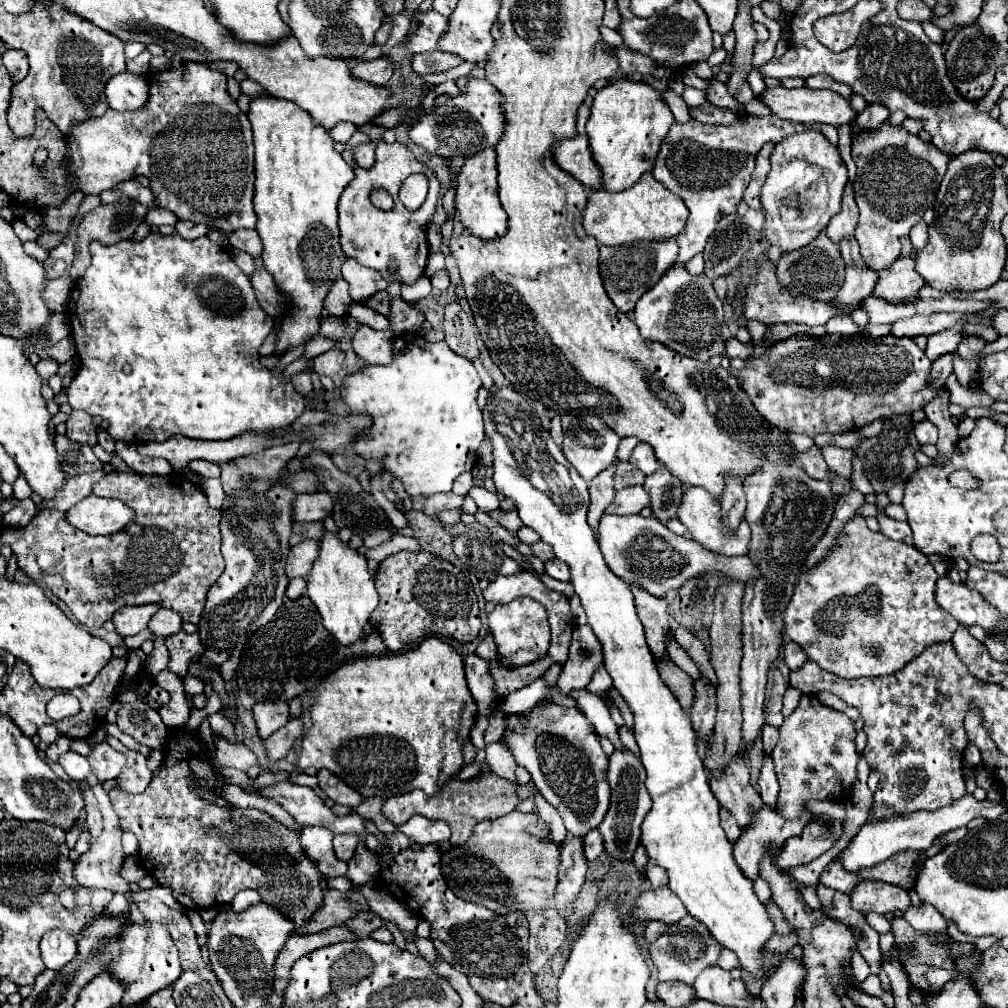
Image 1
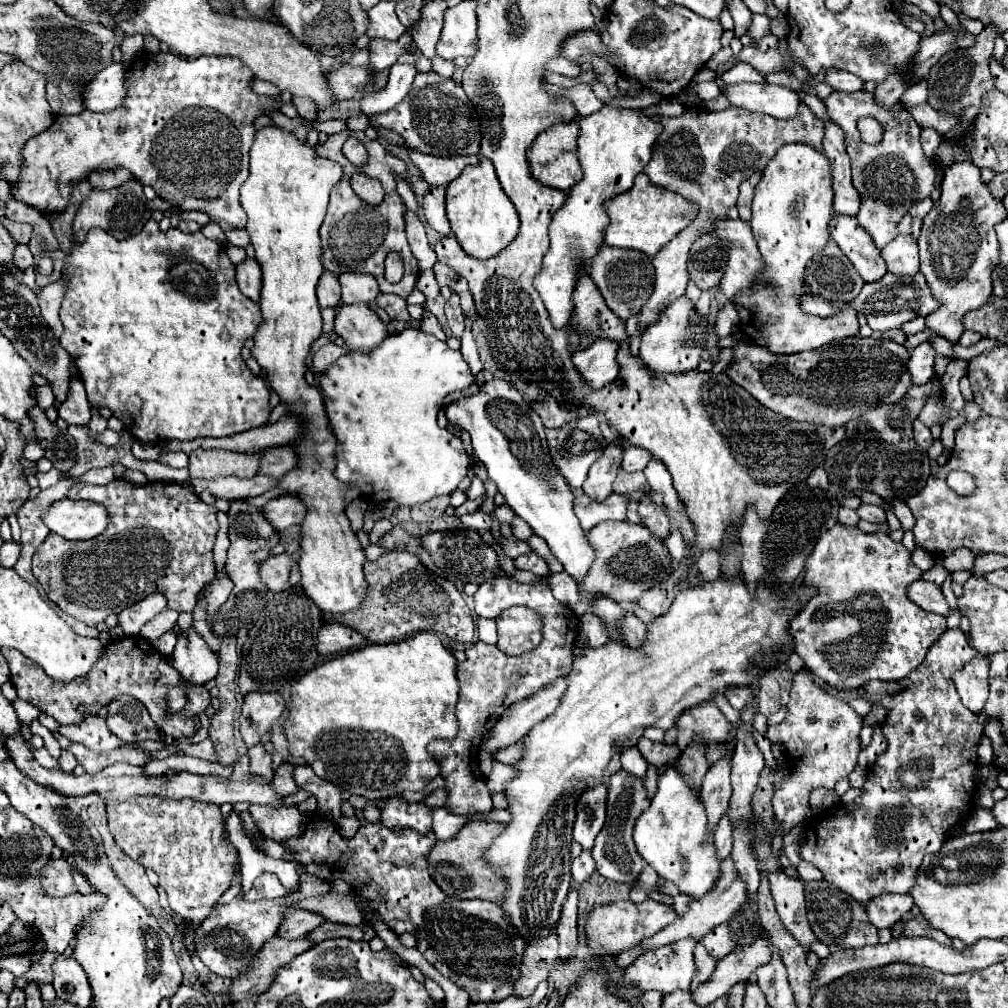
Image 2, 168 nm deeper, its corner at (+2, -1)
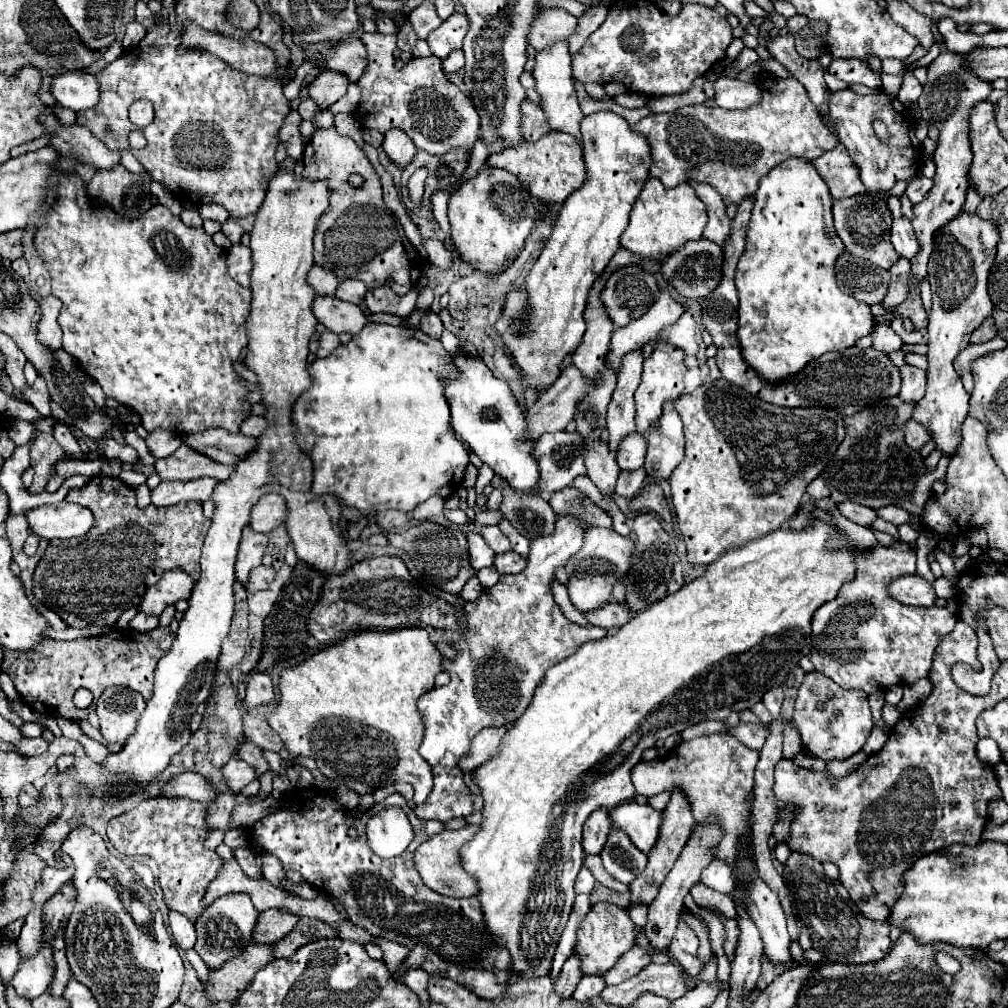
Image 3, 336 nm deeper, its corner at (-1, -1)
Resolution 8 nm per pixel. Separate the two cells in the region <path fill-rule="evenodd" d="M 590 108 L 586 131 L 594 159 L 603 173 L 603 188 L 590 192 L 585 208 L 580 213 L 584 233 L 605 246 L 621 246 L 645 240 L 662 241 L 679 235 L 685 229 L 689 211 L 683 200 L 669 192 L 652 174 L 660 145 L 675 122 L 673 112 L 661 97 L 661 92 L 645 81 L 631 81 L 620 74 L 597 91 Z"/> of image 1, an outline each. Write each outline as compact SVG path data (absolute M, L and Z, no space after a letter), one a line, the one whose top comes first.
M620 74L597 91L590 108L586 131L594 159L603 173L602 189L622 191L634 185L643 173L652 172L660 145L675 122L661 92L645 81L631 81Z
M647 171L634 185L622 191L591 191L580 213L580 224L584 233L595 238L600 245L621 246L637 241L662 241L676 237L685 229L688 215L683 200L669 192L656 181L652 172Z

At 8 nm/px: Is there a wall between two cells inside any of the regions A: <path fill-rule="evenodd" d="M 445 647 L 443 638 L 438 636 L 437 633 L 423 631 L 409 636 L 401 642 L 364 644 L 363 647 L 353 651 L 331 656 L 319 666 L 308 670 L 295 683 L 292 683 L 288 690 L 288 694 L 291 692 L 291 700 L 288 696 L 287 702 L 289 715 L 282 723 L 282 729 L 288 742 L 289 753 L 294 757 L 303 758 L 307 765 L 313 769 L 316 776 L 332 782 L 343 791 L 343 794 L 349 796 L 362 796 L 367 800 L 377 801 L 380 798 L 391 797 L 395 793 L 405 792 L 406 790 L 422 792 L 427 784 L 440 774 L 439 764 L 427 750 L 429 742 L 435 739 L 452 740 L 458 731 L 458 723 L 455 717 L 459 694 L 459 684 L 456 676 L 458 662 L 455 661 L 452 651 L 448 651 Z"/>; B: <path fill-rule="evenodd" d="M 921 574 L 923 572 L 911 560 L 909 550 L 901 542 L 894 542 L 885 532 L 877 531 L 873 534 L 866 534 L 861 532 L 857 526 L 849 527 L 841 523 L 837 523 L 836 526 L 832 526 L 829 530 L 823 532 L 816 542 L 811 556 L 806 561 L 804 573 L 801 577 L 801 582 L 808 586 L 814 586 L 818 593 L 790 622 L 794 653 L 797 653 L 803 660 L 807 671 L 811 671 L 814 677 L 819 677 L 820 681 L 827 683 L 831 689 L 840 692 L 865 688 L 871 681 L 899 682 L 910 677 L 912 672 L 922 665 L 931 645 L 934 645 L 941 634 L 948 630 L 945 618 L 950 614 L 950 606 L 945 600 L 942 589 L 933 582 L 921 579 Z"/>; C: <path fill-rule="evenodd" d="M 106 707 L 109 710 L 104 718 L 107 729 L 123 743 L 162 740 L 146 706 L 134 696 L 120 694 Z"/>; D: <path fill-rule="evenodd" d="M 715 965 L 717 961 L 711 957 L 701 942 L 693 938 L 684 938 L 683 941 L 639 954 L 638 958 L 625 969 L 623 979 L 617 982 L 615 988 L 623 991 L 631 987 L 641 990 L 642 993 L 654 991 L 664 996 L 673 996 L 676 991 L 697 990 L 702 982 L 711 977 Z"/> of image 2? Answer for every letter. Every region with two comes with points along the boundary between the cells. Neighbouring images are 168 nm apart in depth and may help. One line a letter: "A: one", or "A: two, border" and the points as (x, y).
A: one
B: two, border (920, 579), (913, 581), (906, 588), (906, 597), (920, 608), (945, 617)
C: one
D: two, border (697, 942), (693, 948), (695, 971), (689, 984), (690, 990)

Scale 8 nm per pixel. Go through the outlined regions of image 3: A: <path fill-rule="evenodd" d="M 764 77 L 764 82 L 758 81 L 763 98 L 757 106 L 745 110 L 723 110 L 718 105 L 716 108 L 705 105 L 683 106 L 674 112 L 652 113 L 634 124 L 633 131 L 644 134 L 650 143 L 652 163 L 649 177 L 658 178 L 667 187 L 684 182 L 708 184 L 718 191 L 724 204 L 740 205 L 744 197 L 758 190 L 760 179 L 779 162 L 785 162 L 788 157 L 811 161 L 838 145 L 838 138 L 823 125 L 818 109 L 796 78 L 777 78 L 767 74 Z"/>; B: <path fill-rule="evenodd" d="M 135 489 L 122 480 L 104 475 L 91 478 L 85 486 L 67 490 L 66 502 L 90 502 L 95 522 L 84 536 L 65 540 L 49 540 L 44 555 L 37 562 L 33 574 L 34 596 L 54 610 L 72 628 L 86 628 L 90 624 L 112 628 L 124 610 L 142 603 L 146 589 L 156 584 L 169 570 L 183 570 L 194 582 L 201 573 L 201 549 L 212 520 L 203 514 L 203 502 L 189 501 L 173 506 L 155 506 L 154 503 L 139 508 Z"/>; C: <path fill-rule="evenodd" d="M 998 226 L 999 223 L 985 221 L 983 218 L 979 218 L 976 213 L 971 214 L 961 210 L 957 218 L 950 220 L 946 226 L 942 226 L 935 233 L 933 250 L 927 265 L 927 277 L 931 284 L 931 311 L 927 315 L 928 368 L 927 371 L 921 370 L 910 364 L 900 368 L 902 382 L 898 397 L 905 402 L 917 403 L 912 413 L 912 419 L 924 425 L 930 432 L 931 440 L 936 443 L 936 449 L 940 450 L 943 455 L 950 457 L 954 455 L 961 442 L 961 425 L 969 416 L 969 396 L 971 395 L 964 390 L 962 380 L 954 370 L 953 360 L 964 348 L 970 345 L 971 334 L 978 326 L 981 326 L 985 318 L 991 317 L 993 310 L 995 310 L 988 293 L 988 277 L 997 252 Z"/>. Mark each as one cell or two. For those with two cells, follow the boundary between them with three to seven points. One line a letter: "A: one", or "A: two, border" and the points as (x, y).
A: one
B: one
C: two, border (927, 371), (925, 390), (917, 402)

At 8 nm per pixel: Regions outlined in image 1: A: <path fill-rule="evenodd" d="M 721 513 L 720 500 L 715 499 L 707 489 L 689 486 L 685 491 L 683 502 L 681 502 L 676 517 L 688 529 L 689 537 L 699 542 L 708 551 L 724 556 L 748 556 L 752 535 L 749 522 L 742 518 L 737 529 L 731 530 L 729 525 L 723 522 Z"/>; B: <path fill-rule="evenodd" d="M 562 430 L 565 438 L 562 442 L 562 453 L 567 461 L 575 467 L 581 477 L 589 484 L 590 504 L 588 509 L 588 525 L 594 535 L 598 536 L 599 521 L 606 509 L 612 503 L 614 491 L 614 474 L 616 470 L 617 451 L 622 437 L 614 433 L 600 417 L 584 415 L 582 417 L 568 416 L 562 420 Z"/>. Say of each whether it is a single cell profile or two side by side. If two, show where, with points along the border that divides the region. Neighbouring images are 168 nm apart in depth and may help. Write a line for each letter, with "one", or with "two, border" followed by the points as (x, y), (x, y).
A: one
B: two, border (615, 464), (611, 464), (588, 482)

